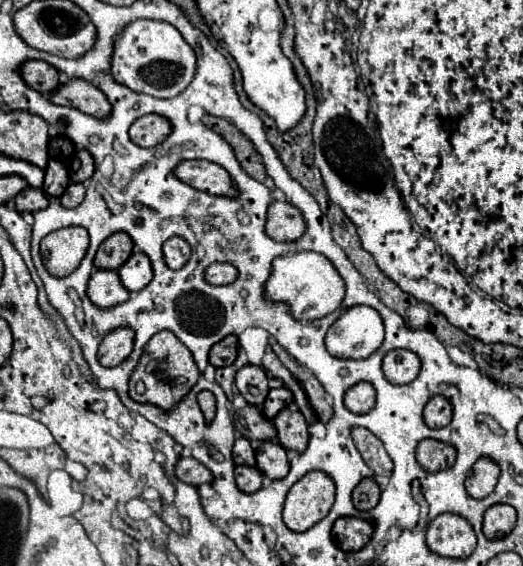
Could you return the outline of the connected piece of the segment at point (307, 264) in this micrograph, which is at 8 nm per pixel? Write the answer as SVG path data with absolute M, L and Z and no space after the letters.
M297 252L297 254L283 254L277 256L271 264L271 276L265 282L265 298L271 302L283 302L289 308L289 314L299 322L313 322L335 308L341 306L345 296L345 282L333 270L333 264L317 252Z

